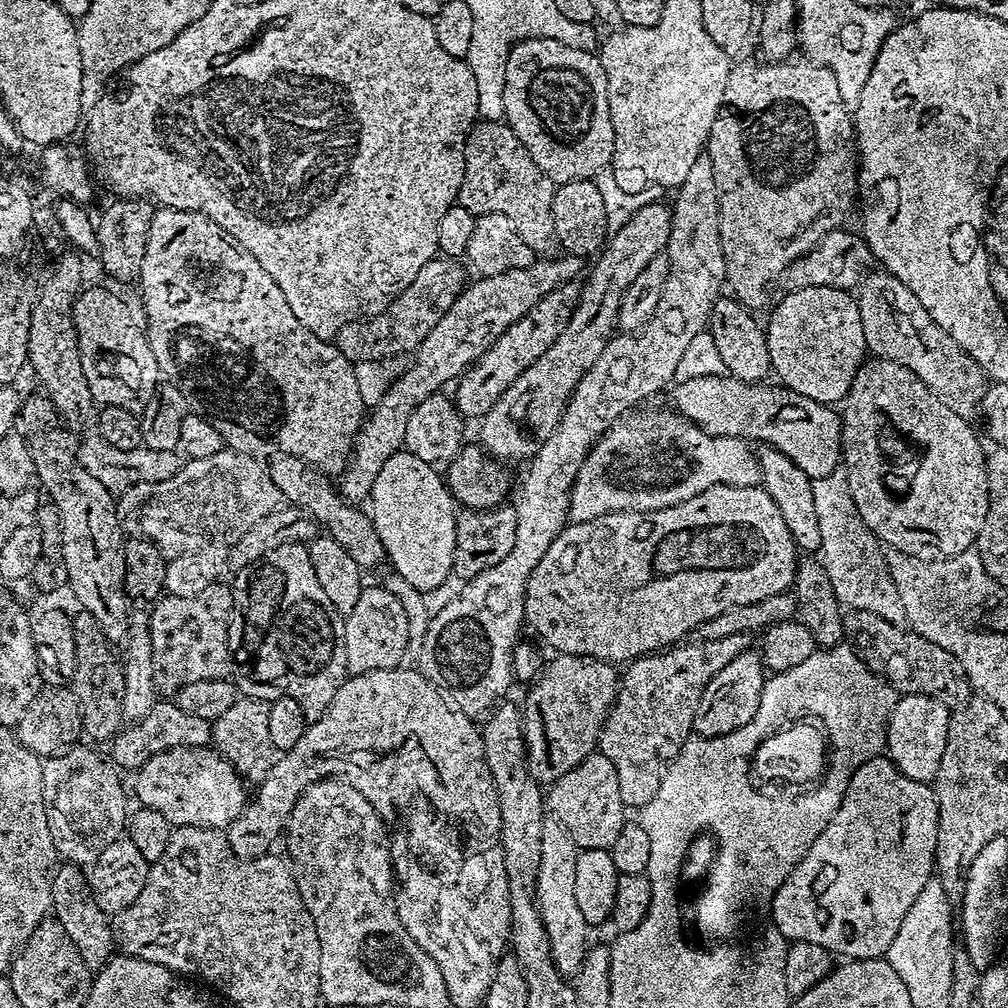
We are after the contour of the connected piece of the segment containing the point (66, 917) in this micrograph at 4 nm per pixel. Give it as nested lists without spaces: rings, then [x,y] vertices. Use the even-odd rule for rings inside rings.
[[[60,866],[55,869],[52,877],[52,912],[62,930],[70,934],[70,942],[78,946],[82,962],[86,962],[90,970],[99,970],[114,955],[114,928],[109,917],[105,916],[102,910],[98,910],[98,902],[94,902],[94,894],[85,873],[80,872],[83,871],[76,866]]]

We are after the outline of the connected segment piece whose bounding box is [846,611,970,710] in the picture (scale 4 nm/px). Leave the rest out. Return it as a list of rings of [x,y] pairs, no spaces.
[[[857,611],[851,615],[846,620],[846,636],[847,639],[848,636],[852,639],[852,644],[860,655],[857,656],[859,663],[865,664],[869,672],[876,673],[889,688],[905,696],[934,698],[934,702],[942,702],[949,710],[965,707],[963,704],[970,697],[970,685],[967,680],[958,678],[958,665],[949,652],[880,616]]]

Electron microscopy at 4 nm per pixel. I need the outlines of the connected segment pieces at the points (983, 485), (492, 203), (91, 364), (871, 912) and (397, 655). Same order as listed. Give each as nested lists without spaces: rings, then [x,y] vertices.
[[[877,359],[875,363],[876,365],[869,370],[868,377],[864,381],[862,381],[863,379],[859,381],[858,391],[855,393],[857,396],[856,409],[852,412],[852,433],[849,436],[847,433],[846,436],[847,491],[852,493],[862,522],[872,531],[872,535],[881,545],[887,546],[889,544],[894,551],[901,552],[902,555],[909,556],[912,560],[952,560],[955,556],[962,555],[975,542],[983,526],[985,529],[990,516],[986,448],[980,445],[975,430],[968,425],[971,423],[965,417],[954,414],[954,410],[950,410],[950,406],[946,406],[946,402],[939,400],[919,378],[910,374],[910,370],[906,370],[906,366],[898,366],[894,362],[881,359]]]
[[[480,122],[468,135],[464,158],[464,181],[459,207],[473,216],[505,216],[534,254],[548,252],[558,244],[554,201],[557,185],[530,158],[522,142],[507,123]]]
[[[85,287],[72,304],[72,326],[76,330],[76,346],[80,351],[84,385],[88,387],[93,401],[104,408],[115,408],[129,414],[143,413],[153,403],[161,387],[162,373],[145,329],[136,325],[131,310],[112,292],[107,292],[104,288]]]
[[[889,770],[885,776],[870,781],[857,794],[856,800],[852,799],[845,799],[844,803],[840,805],[836,819],[832,821],[829,827],[824,829],[824,834],[812,844],[812,848],[806,853],[803,861],[796,865],[792,875],[776,891],[772,907],[772,915],[774,914],[772,920],[777,930],[789,942],[822,946],[828,952],[837,957],[844,956],[840,958],[847,958],[849,961],[875,960],[887,953],[889,946],[894,942],[894,938],[900,933],[904,921],[911,915],[912,908],[915,907],[920,895],[923,894],[924,888],[927,887],[929,880],[933,879],[934,865],[937,863],[940,847],[940,807],[936,801],[935,791],[928,784],[906,778],[901,772],[895,770]]]
[[[383,586],[365,587],[358,606],[344,621],[344,633],[348,671],[352,674],[382,672],[401,667],[412,640],[410,622],[406,618],[406,610],[402,610],[402,602],[398,602],[398,598],[394,598],[394,594],[390,594],[390,590]]]

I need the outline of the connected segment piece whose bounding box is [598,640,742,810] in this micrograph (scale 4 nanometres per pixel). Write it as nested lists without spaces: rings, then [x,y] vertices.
[[[728,640],[687,644],[639,657],[627,665],[628,673],[619,681],[616,701],[600,732],[599,751],[610,758],[618,774],[622,802],[629,809],[642,810],[656,797],[668,767],[693,735],[694,718],[708,684],[742,652]]]

